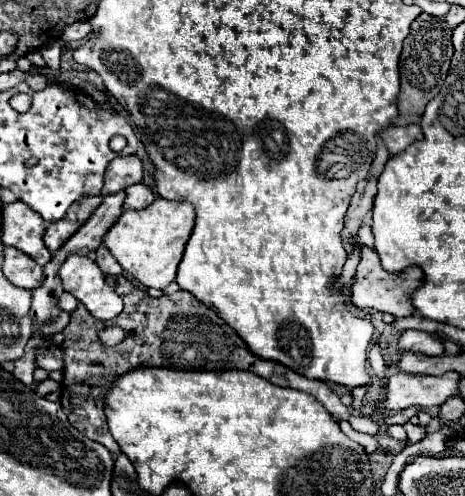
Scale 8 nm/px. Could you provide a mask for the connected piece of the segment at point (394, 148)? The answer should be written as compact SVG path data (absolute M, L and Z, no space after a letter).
M407 125L407 127L387 127L381 131L381 139L385 141L391 155L401 153L409 143L423 139L423 131L419 125Z

